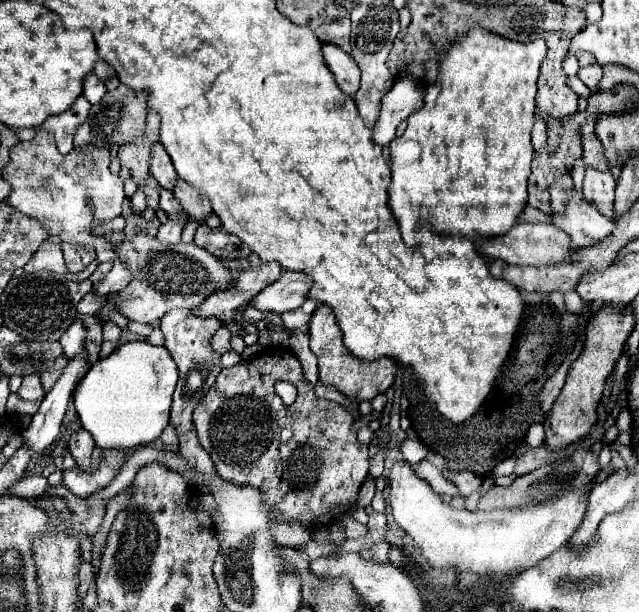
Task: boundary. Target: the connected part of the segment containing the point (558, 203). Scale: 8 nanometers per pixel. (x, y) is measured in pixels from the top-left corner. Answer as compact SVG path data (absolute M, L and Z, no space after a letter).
M564 174L558 178L549 188L551 196L551 207L554 211L563 213L565 210L565 204L568 200L566 191L573 187L573 180L571 175Z

